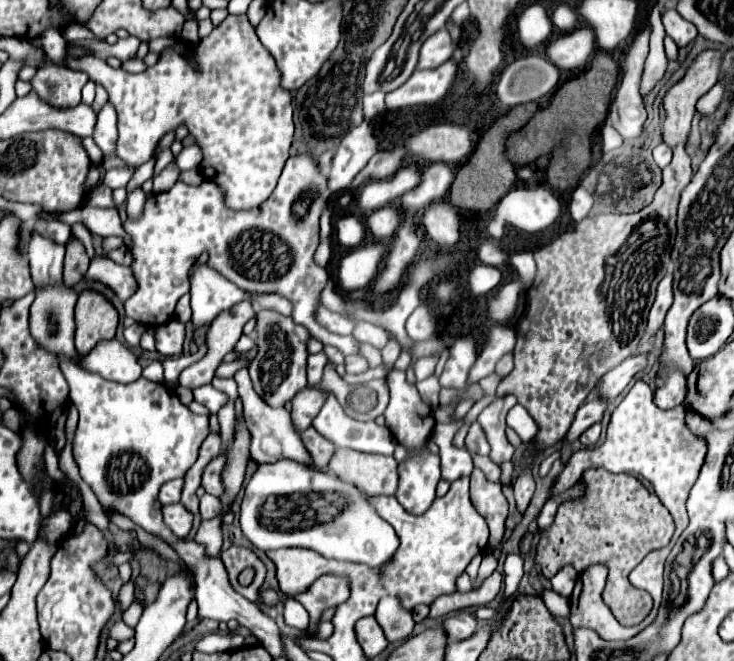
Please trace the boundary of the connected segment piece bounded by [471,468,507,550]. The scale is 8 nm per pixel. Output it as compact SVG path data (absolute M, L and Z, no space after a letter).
M475 468L471 474L471 502L489 524L487 548L495 550L503 542L507 518L507 500L501 492L501 484L487 480L485 474Z

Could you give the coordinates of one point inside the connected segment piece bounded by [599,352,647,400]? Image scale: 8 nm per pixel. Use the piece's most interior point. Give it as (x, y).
(614, 382)

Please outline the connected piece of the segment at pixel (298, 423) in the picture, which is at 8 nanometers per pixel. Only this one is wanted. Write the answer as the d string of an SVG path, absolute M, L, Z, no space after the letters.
M301 390L295 398L293 398L293 410L291 410L291 420L295 424L295 428L299 432L307 430L311 426L311 420L315 418L315 414L319 414L319 406L323 406L323 402L327 400L327 392L319 392L319 390Z

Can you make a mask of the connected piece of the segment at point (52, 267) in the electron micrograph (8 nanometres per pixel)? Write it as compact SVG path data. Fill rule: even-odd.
M33 234L27 244L27 256L29 256L29 270L35 288L55 286L61 282L65 246L57 246L51 240Z

